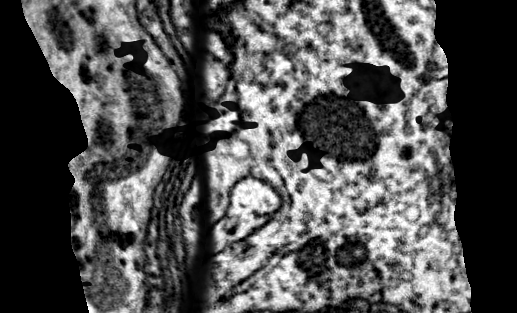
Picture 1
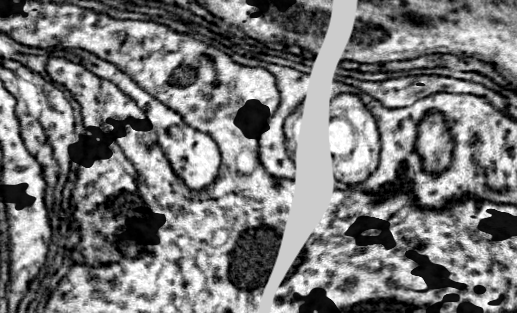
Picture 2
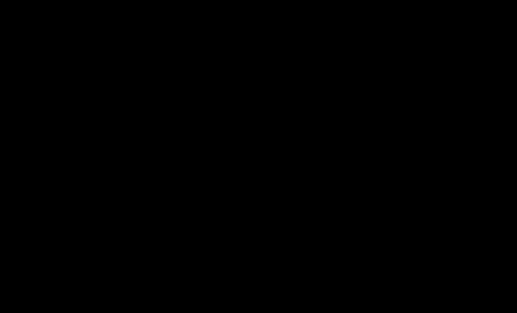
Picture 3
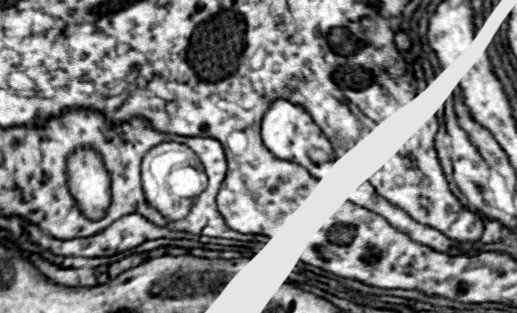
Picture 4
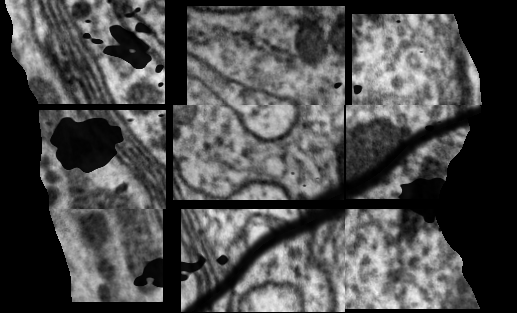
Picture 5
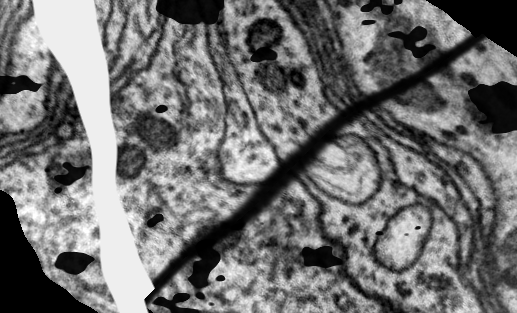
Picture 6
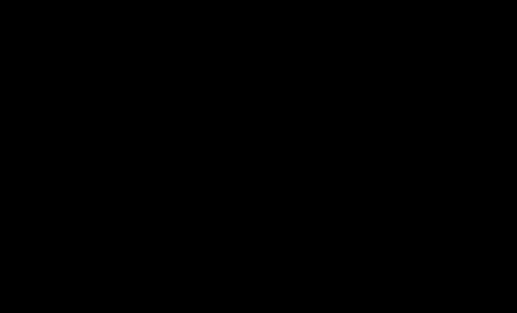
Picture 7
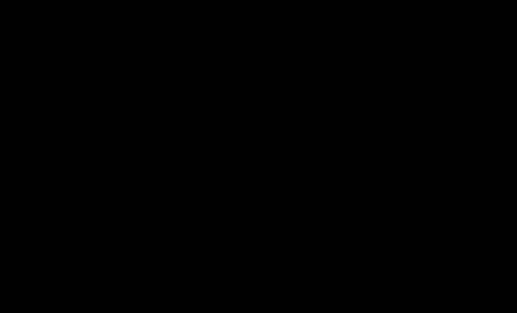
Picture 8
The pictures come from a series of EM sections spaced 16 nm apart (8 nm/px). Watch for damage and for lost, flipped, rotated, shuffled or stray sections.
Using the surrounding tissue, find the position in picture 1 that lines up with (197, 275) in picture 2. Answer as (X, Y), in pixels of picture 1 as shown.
(371, 195)

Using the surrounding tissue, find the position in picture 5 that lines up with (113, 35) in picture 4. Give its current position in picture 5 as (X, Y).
(378, 224)

